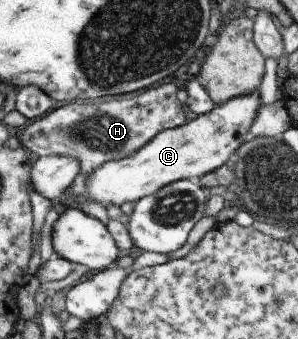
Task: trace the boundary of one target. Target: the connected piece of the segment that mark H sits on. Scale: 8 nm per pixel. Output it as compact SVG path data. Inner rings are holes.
M171 82L111 101L57 104L46 114L30 119L20 128L16 137L20 147L33 159L48 155L76 159L78 175L75 180L80 182L81 178L85 180L101 164L129 157L160 131L183 125L186 120L181 104L175 98L176 90L177 87Z

